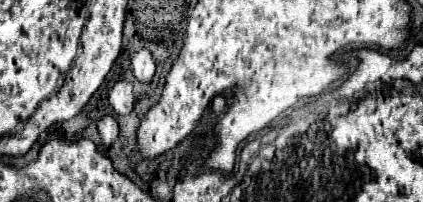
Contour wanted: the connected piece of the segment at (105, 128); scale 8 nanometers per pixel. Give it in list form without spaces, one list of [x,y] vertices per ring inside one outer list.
[[[106,115],[106,117],[98,123],[98,131],[100,131],[100,137],[102,137],[104,147],[110,147],[110,145],[118,139],[118,133],[120,133],[116,119],[110,117],[110,115]]]

